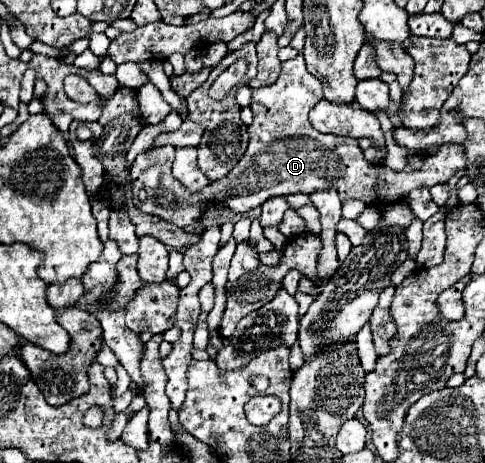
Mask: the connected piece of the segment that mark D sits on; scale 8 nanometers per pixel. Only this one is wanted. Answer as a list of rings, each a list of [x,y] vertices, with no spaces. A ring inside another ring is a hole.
[[[302,53],[288,63],[284,63],[282,73],[276,83],[268,87],[260,87],[252,95],[252,111],[254,123],[248,127],[250,143],[244,157],[236,163],[236,167],[224,179],[212,183],[204,191],[192,195],[172,177],[172,161],[176,147],[164,145],[156,147],[152,153],[138,155],[132,163],[130,177],[132,177],[132,201],[134,205],[144,211],[152,213],[160,219],[172,221],[178,227],[188,227],[196,221],[196,215],[202,215],[206,203],[224,203],[236,213],[246,213],[258,205],[262,205],[270,197],[290,195],[290,193],[312,193],[312,191],[326,191],[336,189],[340,201],[346,203],[348,199],[360,199],[366,205],[392,205],[400,199],[406,199],[410,191],[420,187],[432,187],[438,183],[448,183],[452,175],[466,167],[466,153],[460,143],[444,143],[438,151],[424,155],[422,167],[414,169],[410,163],[402,171],[392,171],[386,165],[376,165],[366,161],[364,151],[360,149],[358,141],[352,137],[338,137],[338,135],[324,135],[316,131],[308,121],[308,111],[323,99],[323,85],[314,75],[308,73],[306,61]],[[146,171],[154,173],[154,185],[146,183]],[[146,189],[148,197],[144,201],[138,199],[138,191]]]

